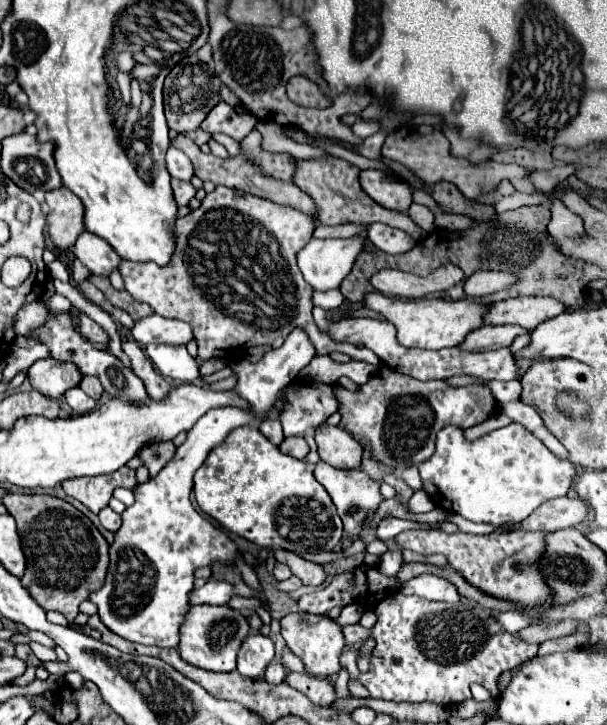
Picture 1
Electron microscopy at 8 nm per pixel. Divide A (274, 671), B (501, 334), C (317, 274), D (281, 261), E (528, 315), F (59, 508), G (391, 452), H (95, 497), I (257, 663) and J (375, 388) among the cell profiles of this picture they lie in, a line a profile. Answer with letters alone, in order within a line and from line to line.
A
B
C
D
E
F
G J
H
I

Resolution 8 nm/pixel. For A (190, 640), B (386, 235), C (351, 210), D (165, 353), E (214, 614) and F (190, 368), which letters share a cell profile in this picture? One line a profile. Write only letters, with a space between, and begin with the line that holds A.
A E
B
C
D F

